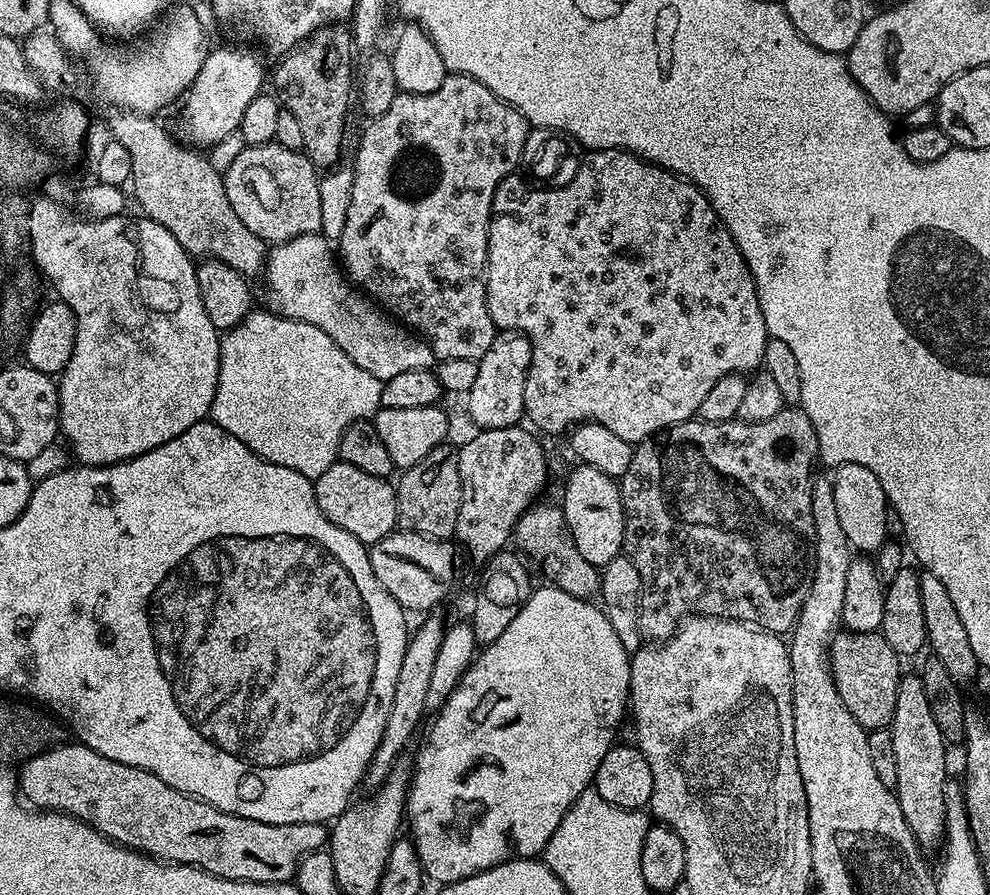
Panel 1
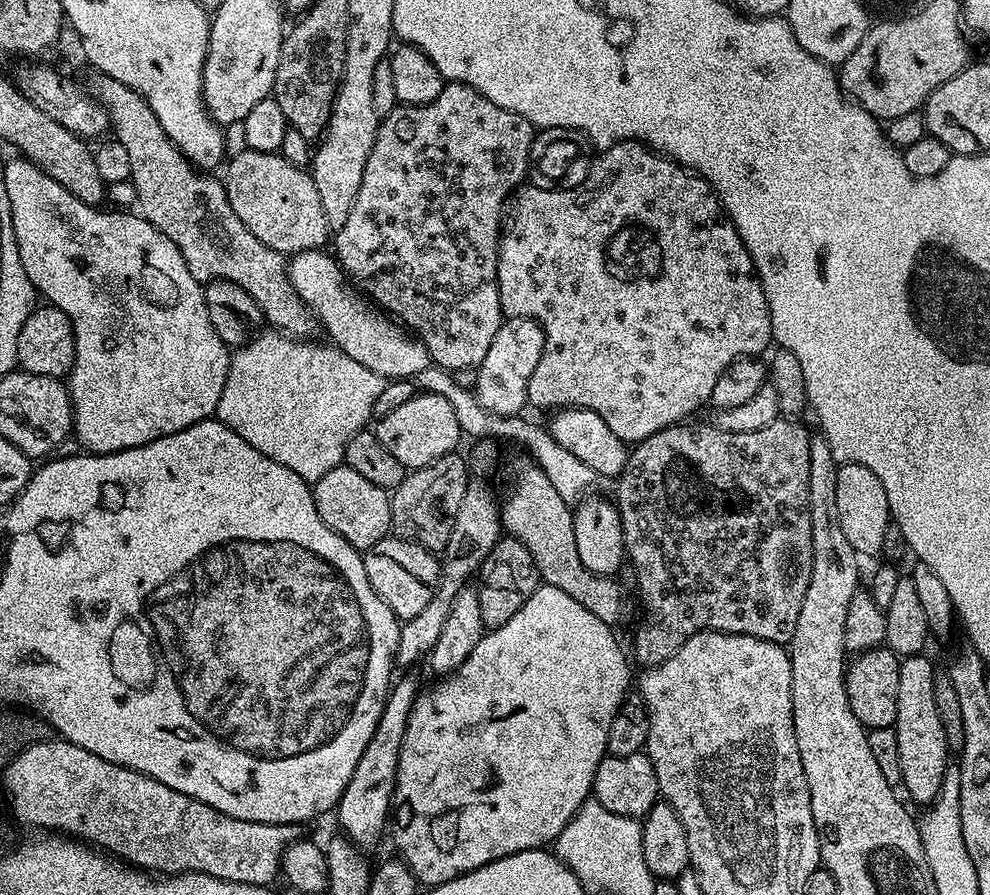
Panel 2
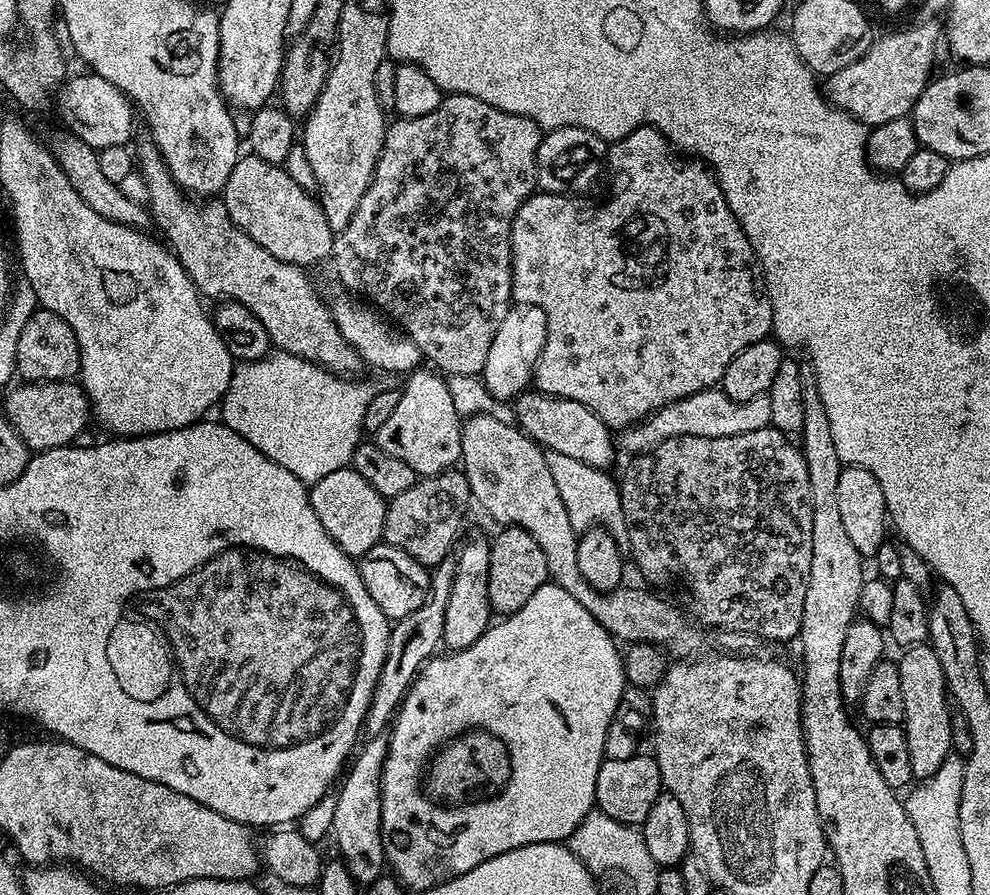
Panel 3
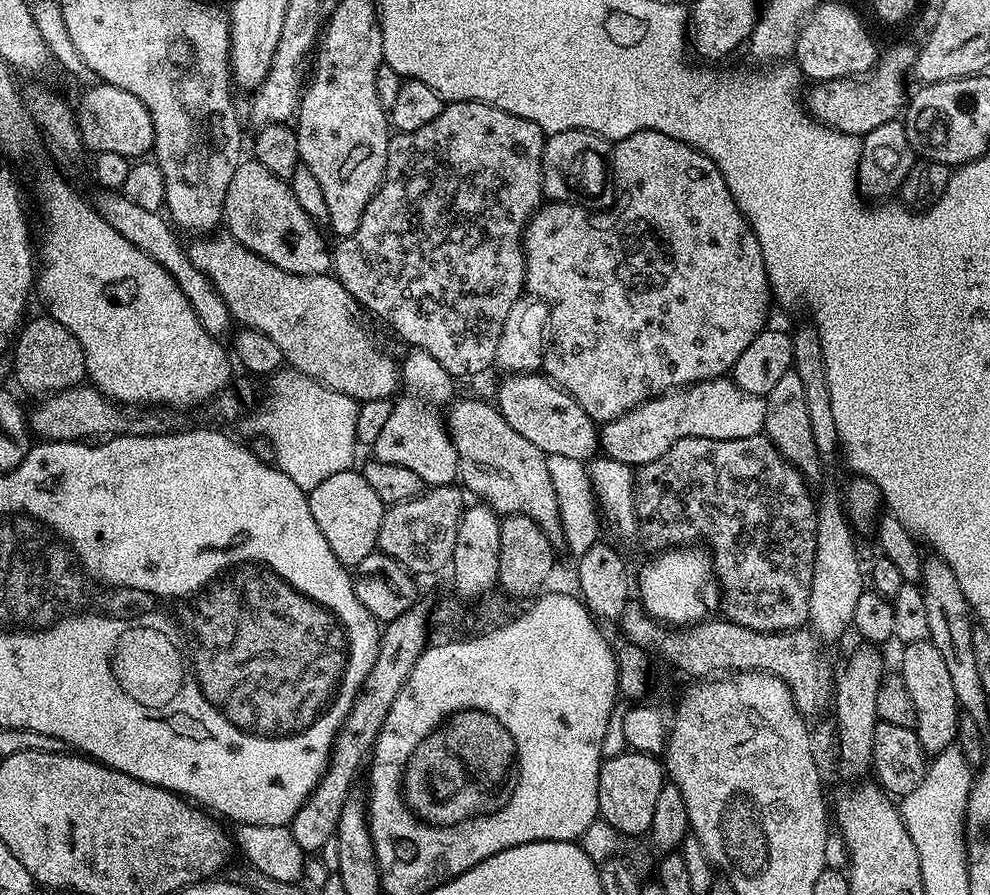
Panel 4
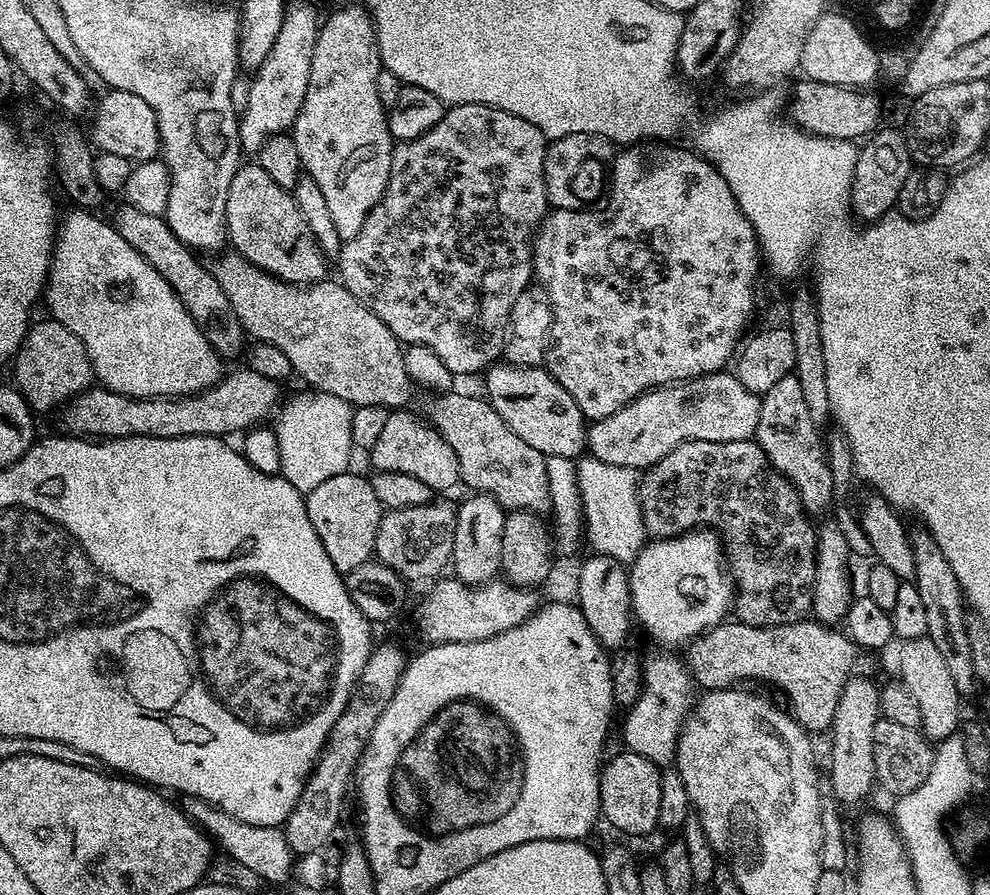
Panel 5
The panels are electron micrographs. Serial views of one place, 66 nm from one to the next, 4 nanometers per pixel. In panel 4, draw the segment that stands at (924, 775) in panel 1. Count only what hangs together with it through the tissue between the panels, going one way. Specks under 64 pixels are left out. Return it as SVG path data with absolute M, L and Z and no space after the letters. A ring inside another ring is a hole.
M929 639L903 645L902 651L904 653L900 656L898 675L906 682L906 690L910 690L912 713L916 715L914 731L918 742L928 754L953 747L956 739L958 705L946 661L942 659L938 646L934 646Z

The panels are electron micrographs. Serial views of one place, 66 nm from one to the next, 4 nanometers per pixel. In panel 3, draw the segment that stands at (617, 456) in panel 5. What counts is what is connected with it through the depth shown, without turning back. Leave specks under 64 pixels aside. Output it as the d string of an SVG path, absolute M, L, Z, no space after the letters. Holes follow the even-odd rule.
M719 387L705 388L702 392L695 392L693 396L682 398L673 404L647 416L639 424L631 424L623 429L618 436L618 444L631 454L649 452L657 448L663 440L675 436L705 436L706 438L726 438L738 434L750 434L750 430L762 430L772 422L770 414L770 398L768 395L750 398L750 402L734 402Z

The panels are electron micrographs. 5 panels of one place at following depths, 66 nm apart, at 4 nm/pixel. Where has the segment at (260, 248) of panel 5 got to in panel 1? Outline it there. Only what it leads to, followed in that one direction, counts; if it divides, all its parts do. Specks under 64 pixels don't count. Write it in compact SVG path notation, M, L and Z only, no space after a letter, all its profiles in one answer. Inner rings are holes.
M275 142L244 147L223 172L226 196L246 230L275 246L284 240L310 236L322 226L321 177L303 151L295 152Z

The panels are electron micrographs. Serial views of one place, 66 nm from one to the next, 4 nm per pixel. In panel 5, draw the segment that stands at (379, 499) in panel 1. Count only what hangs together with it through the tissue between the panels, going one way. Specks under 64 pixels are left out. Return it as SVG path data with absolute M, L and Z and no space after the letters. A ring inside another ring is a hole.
M349 470L334 478L326 478L318 490L307 493L308 517L322 542L330 562L341 574L353 572L358 566L373 559L376 551L376 535L382 509L374 494L374 486L367 475L355 476Z

